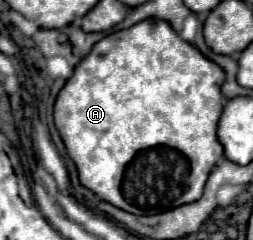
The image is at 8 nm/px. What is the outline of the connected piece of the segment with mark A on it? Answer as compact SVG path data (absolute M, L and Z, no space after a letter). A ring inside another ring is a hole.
M146 19L100 39L74 69L74 75L58 93L54 105L54 123L70 159L78 167L80 183L94 191L100 199L126 211L128 201L122 197L120 183L126 165L134 157L134 151L170 147L188 159L184 187L176 189L176 207L198 201L212 167L222 157L222 145L216 137L216 125L222 113L222 83L224 71L214 61L208 61L196 47L182 41L166 21Z

